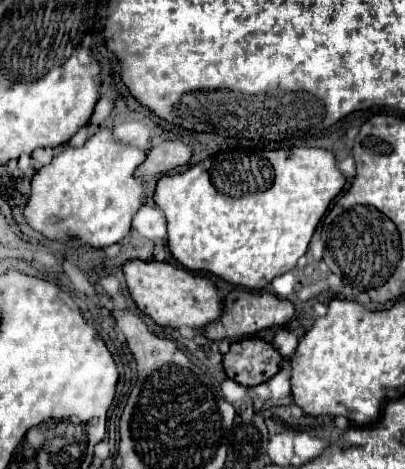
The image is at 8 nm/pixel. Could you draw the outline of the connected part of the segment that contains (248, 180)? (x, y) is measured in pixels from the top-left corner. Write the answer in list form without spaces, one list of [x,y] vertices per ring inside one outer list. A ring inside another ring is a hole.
[[[290,148],[234,152],[206,158],[186,172],[162,176],[156,184],[154,202],[168,222],[168,248],[184,268],[192,272],[210,272],[248,290],[262,290],[276,276],[296,266],[320,218],[344,188],[344,182],[346,178],[336,168],[336,158],[330,150]]]

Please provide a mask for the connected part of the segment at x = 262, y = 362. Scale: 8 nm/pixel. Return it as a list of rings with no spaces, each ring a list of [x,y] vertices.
[[[242,338],[222,356],[224,372],[242,386],[258,386],[278,372],[280,354],[260,338]]]

